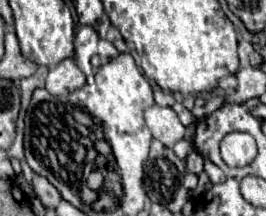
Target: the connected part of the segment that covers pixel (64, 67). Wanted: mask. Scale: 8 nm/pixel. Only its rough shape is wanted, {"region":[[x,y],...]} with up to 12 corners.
{"region":[[64,59],[50,69],[46,89],[68,95],[86,83],[74,59]]}

